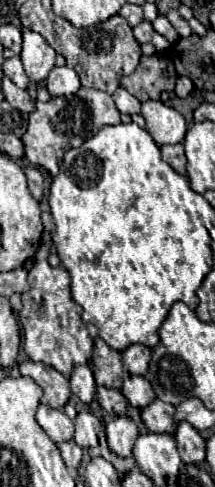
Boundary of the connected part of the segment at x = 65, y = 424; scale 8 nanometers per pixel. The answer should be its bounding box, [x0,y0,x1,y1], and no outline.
[36,405,74,443]

